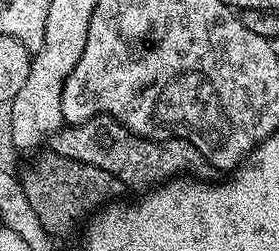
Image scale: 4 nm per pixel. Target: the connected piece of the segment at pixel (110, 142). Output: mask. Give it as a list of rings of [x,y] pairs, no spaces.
[[[99,116],[81,122],[79,126],[63,125],[61,130],[51,136],[48,143],[53,153],[80,160],[84,164],[92,164],[104,172],[112,172],[123,187],[130,186],[137,192],[146,192],[151,188],[171,181],[179,176],[198,176],[204,167],[202,153],[188,140],[183,138],[168,138],[162,141],[149,138],[139,138],[131,134],[121,122],[115,122],[113,118]]]

